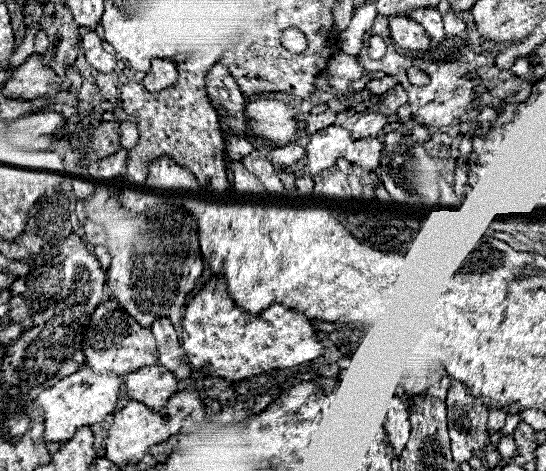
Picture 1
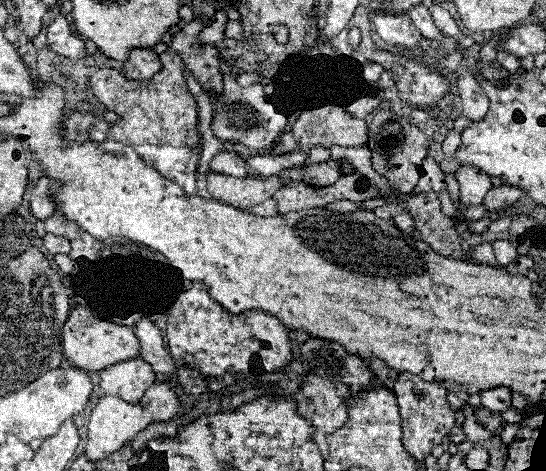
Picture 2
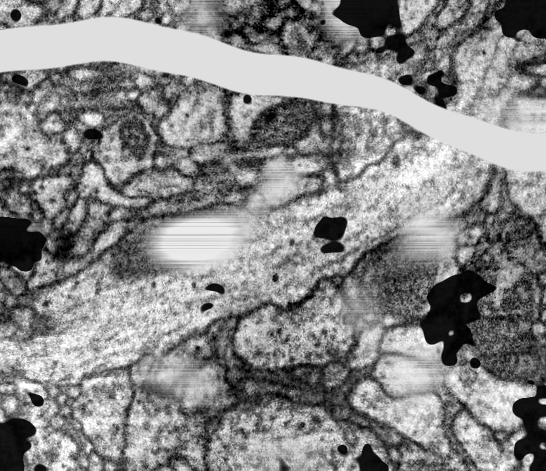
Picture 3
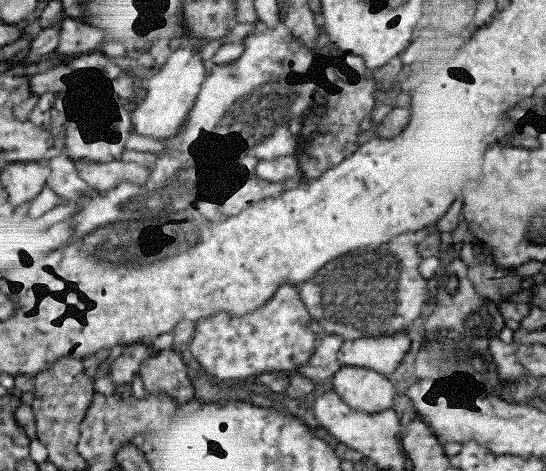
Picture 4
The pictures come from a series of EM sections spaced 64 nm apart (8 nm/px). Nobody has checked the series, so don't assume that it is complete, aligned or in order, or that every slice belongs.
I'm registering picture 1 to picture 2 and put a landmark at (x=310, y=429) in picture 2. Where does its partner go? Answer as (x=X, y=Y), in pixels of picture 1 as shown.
(x=385, y=433)

